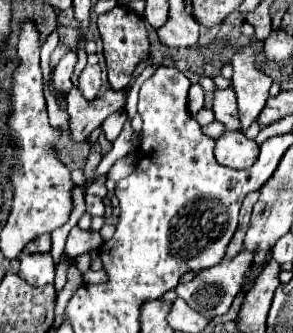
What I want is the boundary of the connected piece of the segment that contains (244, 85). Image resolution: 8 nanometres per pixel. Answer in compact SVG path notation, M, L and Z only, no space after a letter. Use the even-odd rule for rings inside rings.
M258 40L254 44L246 44L234 52L232 66L234 78L232 86L238 96L238 114L240 114L240 130L244 132L262 112L268 100L268 90L272 86L272 78L260 72L254 62L262 52L264 44Z

